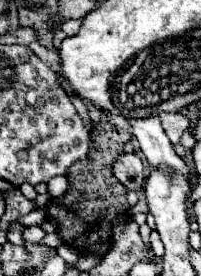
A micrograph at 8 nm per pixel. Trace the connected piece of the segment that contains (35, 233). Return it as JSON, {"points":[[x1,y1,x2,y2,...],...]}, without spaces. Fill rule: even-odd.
{"points":[[24,227,24,231,22,231,22,237,28,243,40,243,44,239,44,235,46,233,40,227]]}

